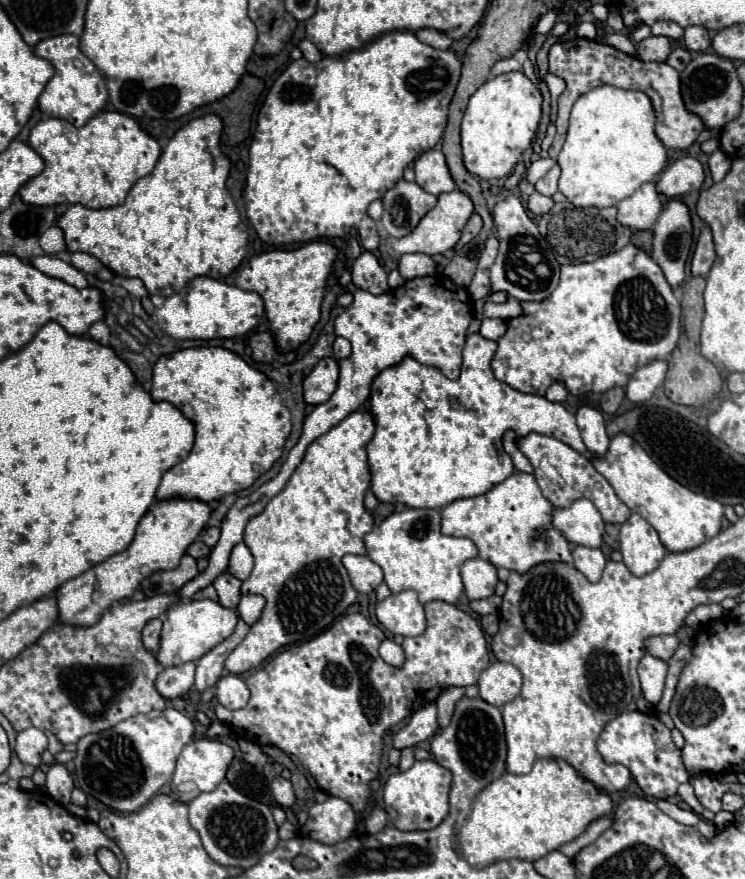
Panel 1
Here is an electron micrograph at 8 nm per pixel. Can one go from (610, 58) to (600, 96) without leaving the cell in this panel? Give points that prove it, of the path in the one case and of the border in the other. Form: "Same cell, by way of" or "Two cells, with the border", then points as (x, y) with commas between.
Two cells, with the border (566, 139), (569, 118), (574, 103), (578, 100), (578, 97), (591, 91), (594, 87), (611, 85), (620, 89), (645, 93), (650, 98), (654, 109)

